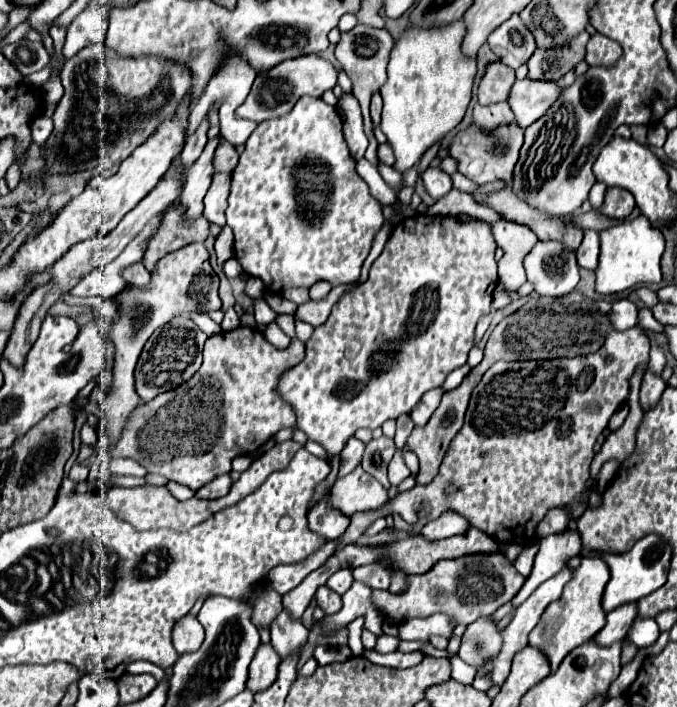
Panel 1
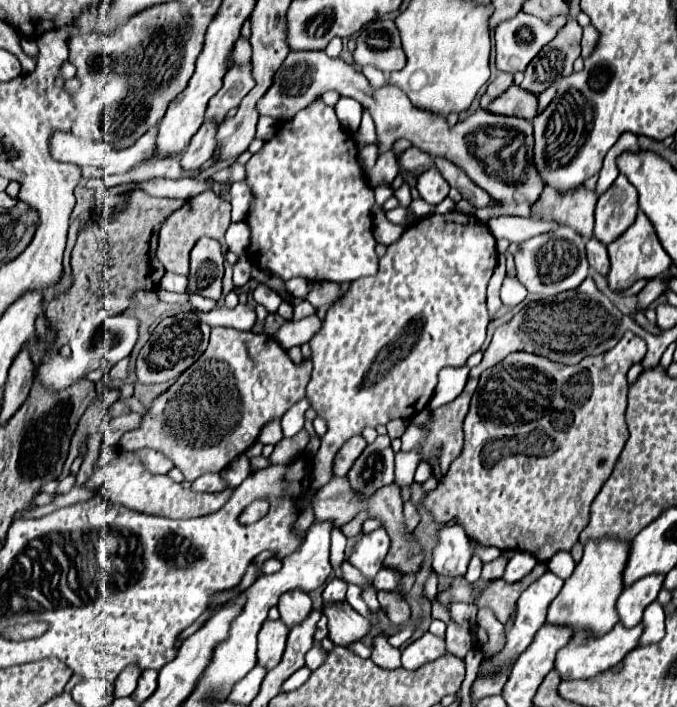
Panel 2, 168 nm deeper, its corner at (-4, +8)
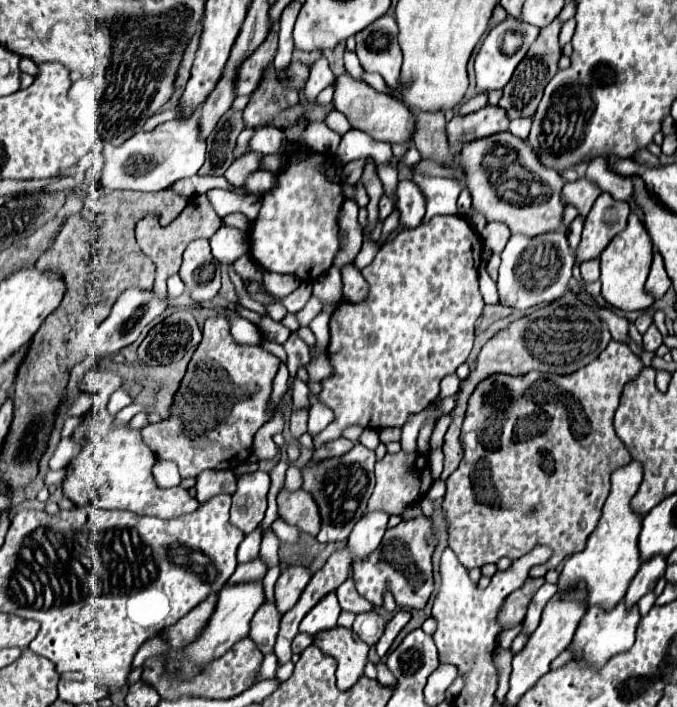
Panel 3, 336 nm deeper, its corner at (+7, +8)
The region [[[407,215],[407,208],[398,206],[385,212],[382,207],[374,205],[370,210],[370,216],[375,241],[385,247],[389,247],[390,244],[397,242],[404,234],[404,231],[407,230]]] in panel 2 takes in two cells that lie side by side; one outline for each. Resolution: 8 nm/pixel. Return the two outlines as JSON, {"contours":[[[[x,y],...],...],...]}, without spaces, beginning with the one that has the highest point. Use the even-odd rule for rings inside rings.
{"contours":[[[[374,205],[370,210],[371,221],[373,224],[372,233],[375,241],[377,241],[378,244],[389,247],[390,244],[397,242],[397,240],[401,238],[408,226],[392,224],[385,217],[385,213],[386,212],[382,207],[379,207],[378,205]]],[[[400,206],[394,208],[393,210],[387,211],[385,213],[385,217],[387,220],[389,220],[392,224],[398,224],[400,225],[407,225],[407,215],[408,215],[408,210],[407,208],[401,208]]]]}

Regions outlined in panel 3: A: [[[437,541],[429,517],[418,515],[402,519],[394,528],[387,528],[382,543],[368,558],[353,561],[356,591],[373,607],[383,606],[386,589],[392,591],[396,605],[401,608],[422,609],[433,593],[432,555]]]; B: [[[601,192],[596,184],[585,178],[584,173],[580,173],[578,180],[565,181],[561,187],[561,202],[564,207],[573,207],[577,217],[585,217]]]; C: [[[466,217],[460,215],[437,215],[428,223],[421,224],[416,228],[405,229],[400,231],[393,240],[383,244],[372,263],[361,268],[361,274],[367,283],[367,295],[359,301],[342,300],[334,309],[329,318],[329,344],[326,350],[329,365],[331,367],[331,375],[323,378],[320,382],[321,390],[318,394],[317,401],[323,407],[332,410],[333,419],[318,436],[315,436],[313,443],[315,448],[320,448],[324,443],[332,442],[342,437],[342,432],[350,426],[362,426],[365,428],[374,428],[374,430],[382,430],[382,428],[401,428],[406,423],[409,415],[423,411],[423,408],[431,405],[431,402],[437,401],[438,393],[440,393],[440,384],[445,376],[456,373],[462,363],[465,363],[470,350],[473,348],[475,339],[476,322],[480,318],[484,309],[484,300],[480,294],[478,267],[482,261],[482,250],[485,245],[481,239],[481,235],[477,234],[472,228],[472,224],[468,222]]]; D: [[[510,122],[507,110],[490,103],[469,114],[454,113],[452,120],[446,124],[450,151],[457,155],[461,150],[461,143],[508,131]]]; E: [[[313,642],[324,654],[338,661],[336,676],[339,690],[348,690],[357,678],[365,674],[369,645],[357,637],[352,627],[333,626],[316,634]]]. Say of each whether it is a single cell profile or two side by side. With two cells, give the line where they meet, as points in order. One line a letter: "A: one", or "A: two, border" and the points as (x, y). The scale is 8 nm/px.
A: one
B: one
C: one
D: one
E: one

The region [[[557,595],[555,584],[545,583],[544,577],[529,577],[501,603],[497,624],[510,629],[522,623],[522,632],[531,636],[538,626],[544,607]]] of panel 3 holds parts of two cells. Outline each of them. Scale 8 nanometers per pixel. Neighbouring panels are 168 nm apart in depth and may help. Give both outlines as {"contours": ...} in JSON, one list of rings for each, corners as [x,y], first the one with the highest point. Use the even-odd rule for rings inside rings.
{"contours":[[[[529,577],[520,588],[511,592],[503,600],[497,615],[497,624],[501,626],[502,630],[521,624],[533,594],[536,594],[542,584],[545,584],[544,577]]],[[[545,583],[540,586],[540,589],[533,594],[533,598],[530,600],[527,611],[525,611],[524,619],[522,620],[522,632],[526,636],[531,636],[538,626],[540,617],[544,610],[544,607],[548,605],[548,602],[557,595],[557,588],[555,584]]]]}

